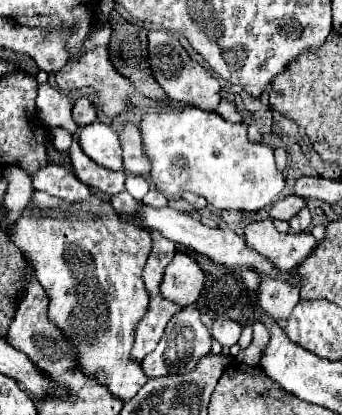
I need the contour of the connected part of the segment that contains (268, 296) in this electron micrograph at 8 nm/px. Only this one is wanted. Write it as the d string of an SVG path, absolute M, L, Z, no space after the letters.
M264 279L256 289L256 305L276 321L284 321L298 301L298 289L284 281Z

